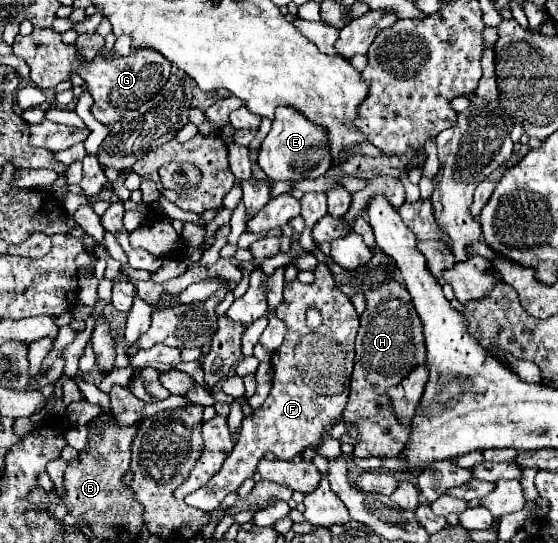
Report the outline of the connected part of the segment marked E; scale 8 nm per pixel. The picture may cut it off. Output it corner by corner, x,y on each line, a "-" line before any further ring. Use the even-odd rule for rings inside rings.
278,107
272,121
272,131
266,135
260,147
258,163
266,177
272,181
298,181
298,179
316,179
332,167
332,157
328,149
328,139
322,127
308,121
292,107

